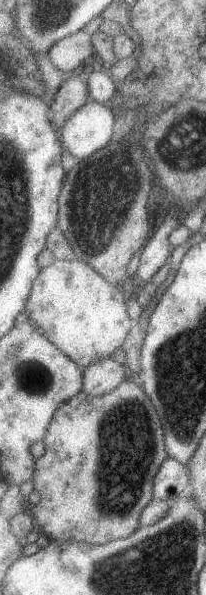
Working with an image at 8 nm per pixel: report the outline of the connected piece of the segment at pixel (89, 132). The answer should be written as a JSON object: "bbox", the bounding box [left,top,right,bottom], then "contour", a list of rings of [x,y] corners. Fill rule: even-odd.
{"bbox":[61,100,117,160],"contour":[[[92,100],[67,121],[61,137],[67,152],[83,160],[108,147],[117,127],[113,109]]]}

